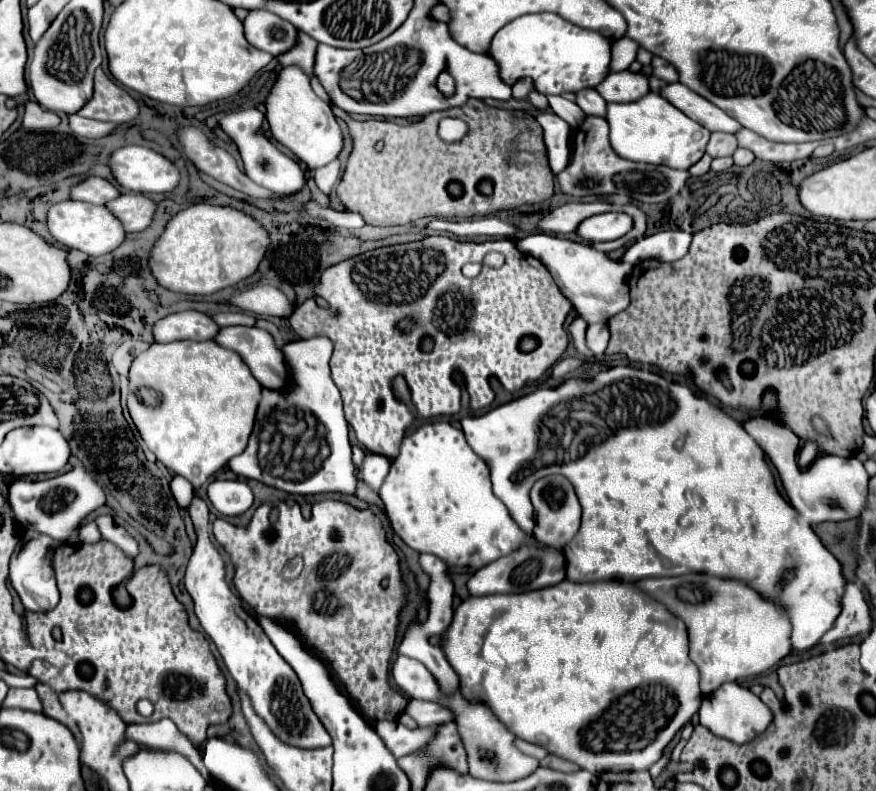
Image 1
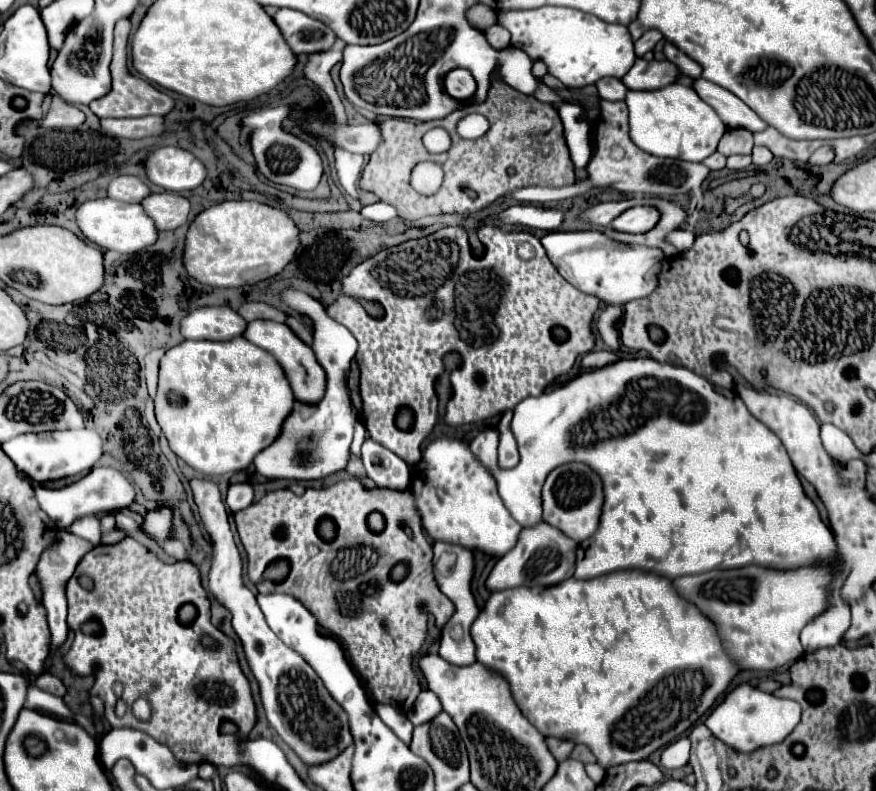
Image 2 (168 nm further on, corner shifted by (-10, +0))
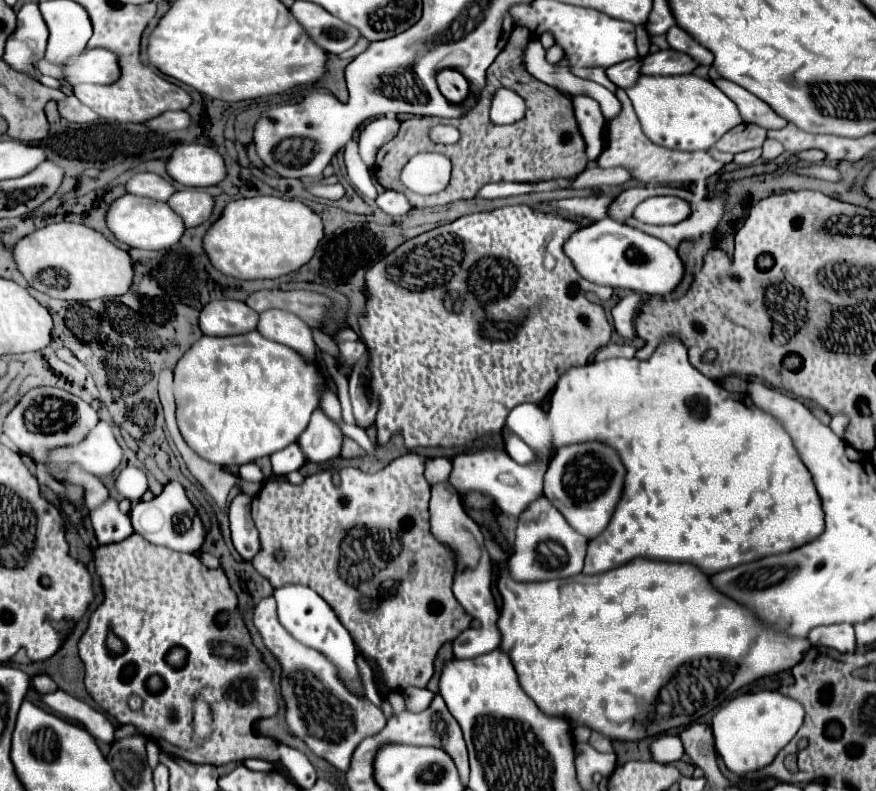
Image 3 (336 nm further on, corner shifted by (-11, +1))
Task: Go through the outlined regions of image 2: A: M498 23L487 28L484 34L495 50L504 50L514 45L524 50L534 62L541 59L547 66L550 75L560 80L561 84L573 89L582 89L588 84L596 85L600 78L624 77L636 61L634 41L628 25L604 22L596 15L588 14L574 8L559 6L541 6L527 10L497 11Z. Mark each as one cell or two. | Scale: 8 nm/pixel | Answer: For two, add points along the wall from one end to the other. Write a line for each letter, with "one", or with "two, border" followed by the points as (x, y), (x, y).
A: two, border (497, 23), (509, 32), (511, 44)

